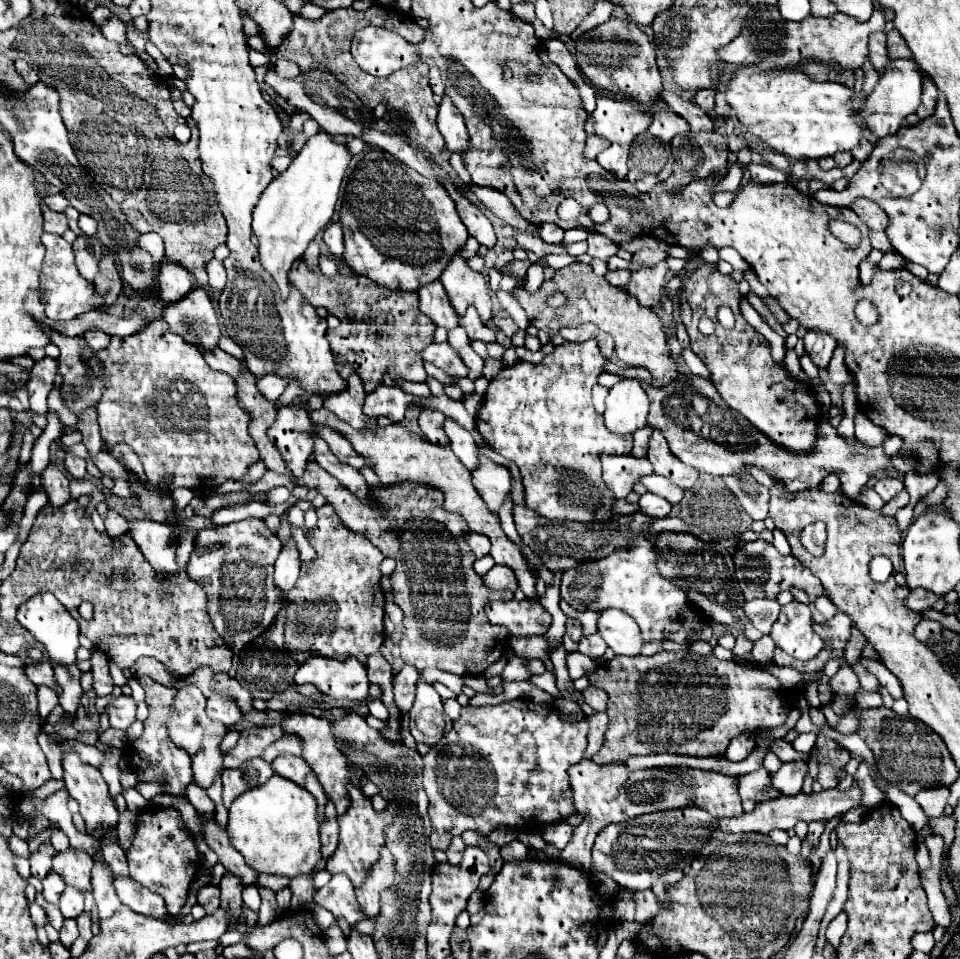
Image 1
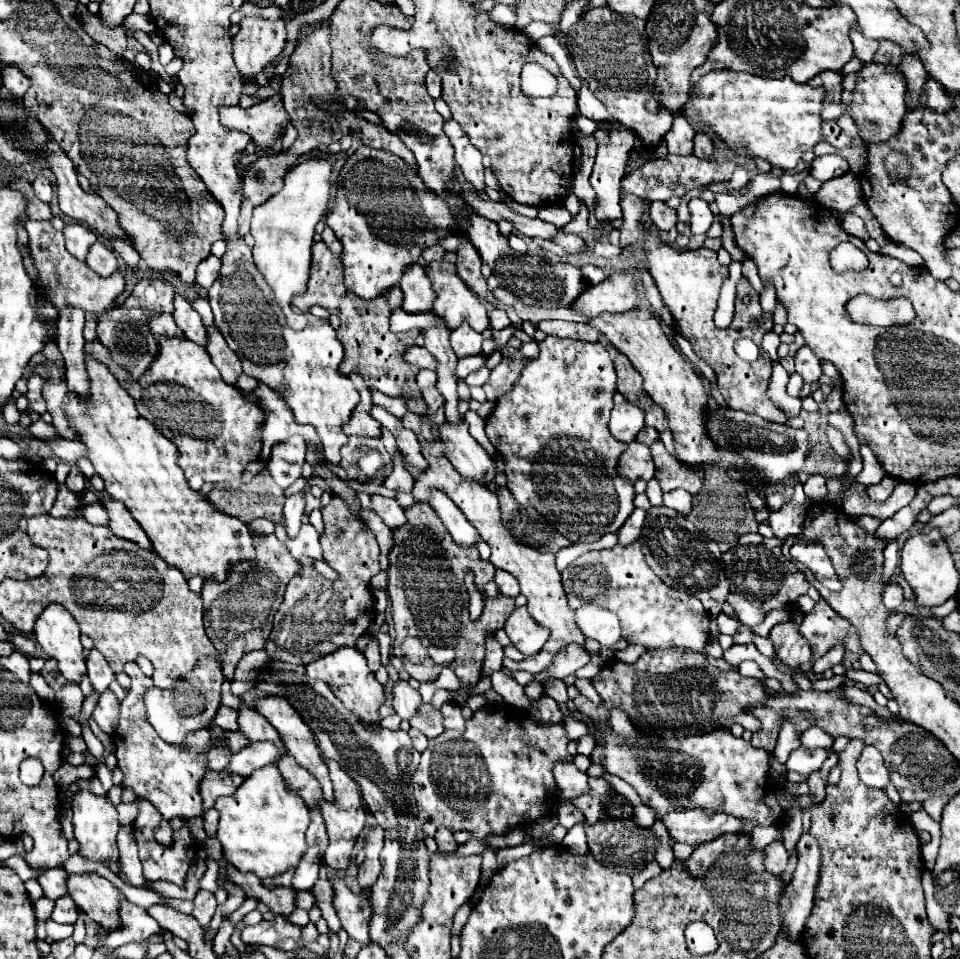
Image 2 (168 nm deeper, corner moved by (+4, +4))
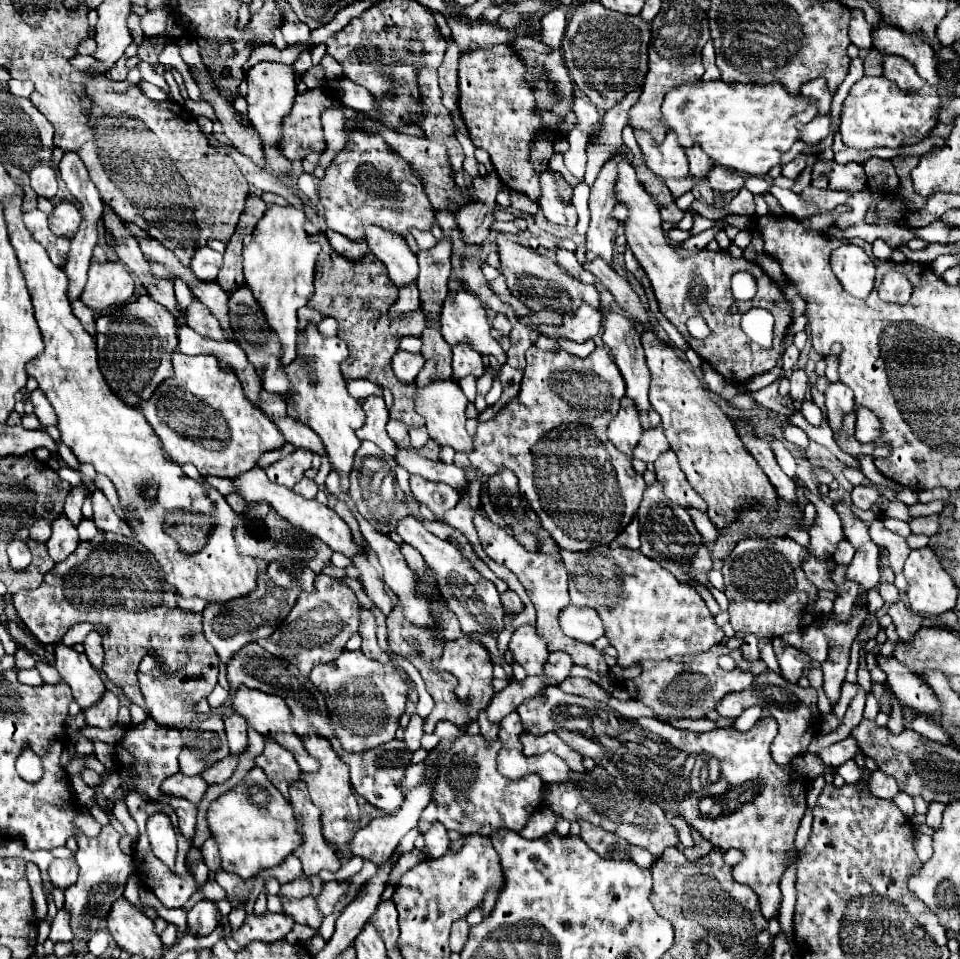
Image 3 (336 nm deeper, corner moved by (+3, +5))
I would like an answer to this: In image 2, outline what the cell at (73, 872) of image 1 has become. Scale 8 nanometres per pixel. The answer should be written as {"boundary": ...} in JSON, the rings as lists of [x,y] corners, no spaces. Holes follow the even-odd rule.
{"boundary":[[[68,873],[68,895],[96,923],[116,929],[122,925],[118,907],[124,895],[98,873]]]}

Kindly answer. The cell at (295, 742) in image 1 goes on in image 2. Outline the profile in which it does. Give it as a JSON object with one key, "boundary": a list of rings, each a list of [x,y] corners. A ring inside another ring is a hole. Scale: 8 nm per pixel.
{"boundary":[[[260,741],[260,743],[252,743],[248,747],[244,747],[242,751],[238,751],[232,759],[230,759],[230,767],[226,767],[226,771],[230,773],[238,773],[248,777],[252,771],[276,763],[276,755],[278,755],[278,747],[272,741]]]}

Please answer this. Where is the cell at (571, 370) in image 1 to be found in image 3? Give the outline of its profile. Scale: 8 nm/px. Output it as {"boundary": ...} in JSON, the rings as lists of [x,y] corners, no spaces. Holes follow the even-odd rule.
{"boundary":[[[531,346],[525,354],[527,366],[521,382],[521,392],[511,406],[503,406],[501,412],[477,426],[475,446],[471,454],[455,454],[455,466],[473,468],[485,476],[495,474],[501,466],[507,466],[519,478],[519,488],[529,500],[531,508],[541,520],[541,526],[553,536],[553,540],[571,552],[593,550],[595,546],[611,544],[625,526],[635,518],[639,502],[645,492],[645,482],[639,472],[633,470],[631,458],[621,454],[607,438],[607,426],[619,412],[619,402],[625,396],[625,382],[607,354],[605,348],[595,348],[587,358],[577,358],[565,350],[551,354],[537,346]]]}

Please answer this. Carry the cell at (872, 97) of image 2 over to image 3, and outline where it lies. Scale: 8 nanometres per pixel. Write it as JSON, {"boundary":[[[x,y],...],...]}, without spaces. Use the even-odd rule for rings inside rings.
{"boundary":[[[863,76],[845,98],[841,108],[841,138],[845,146],[871,150],[871,148],[901,148],[917,144],[927,138],[939,116],[939,92],[937,87],[926,84],[916,92],[901,92],[895,82],[879,76]]]}

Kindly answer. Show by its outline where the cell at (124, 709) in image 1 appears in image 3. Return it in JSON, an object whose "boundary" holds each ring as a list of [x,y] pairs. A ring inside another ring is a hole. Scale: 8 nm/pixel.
{"boundary":[[[107,692],[105,698],[99,702],[99,706],[85,710],[85,724],[95,728],[111,728],[117,724],[117,712],[119,700],[113,692]]]}

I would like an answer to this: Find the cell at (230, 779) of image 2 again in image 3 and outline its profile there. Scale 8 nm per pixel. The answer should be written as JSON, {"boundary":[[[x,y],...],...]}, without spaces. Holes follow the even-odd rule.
{"boundary":[[[181,772],[169,776],[161,784],[161,792],[163,794],[175,796],[175,798],[187,798],[193,804],[197,804],[203,798],[205,790],[207,790],[207,786],[203,786],[203,778],[199,778],[199,776],[185,776]]]}

